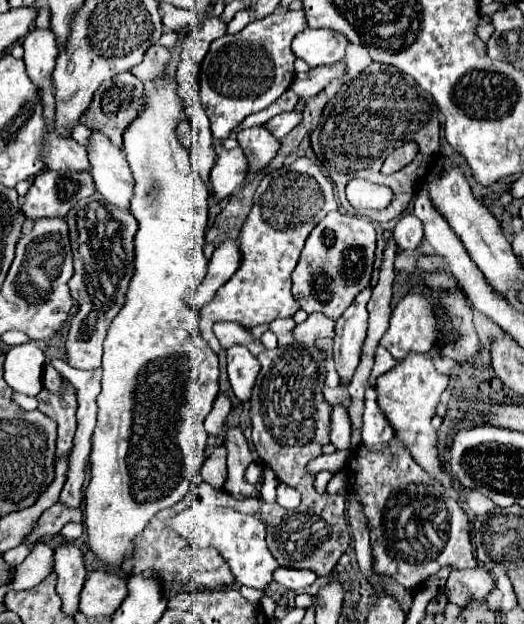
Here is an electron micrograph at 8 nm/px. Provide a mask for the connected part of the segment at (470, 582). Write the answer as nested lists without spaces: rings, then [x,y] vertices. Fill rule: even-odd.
[[[480,564],[473,569],[455,570],[447,580],[447,598],[451,604],[463,606],[469,598],[484,598],[495,583],[489,571]]]

